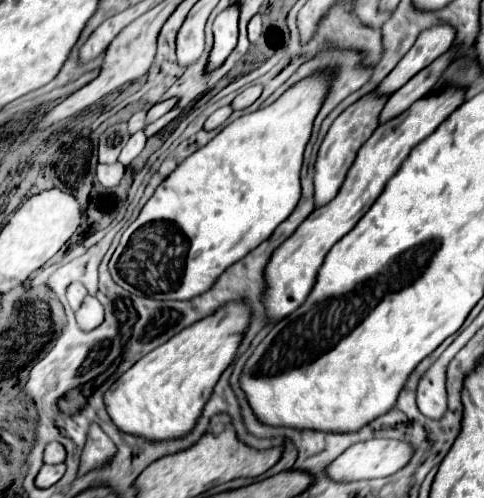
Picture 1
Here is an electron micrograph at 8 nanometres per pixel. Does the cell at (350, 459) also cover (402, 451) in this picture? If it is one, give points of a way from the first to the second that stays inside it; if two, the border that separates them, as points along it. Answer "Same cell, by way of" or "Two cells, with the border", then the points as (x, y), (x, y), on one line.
Same cell, by way of (376, 458)

